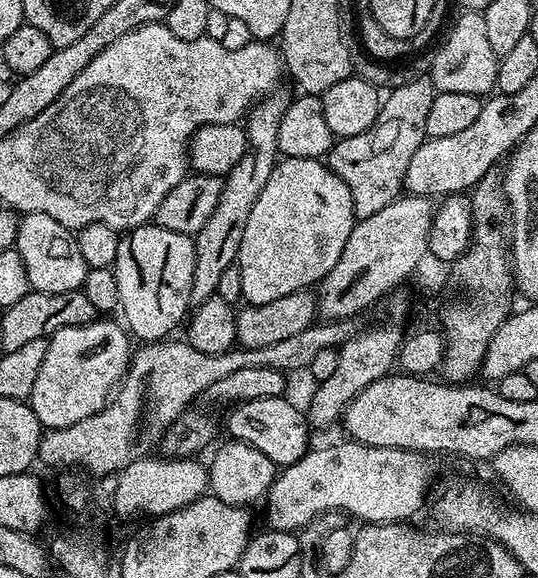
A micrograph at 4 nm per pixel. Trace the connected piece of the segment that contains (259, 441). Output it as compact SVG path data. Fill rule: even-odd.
M286 397L276 399L249 399L243 403L233 404L229 408L230 411L226 415L226 431L231 440L247 443L252 445L252 449L260 449L260 453L264 453L264 457L268 457L268 461L272 461L275 468L281 469L292 465L296 461L300 461L300 457L304 457L307 451L311 450L312 442L310 443L310 434L312 428L308 422L307 416L298 407L293 407L286 400Z

